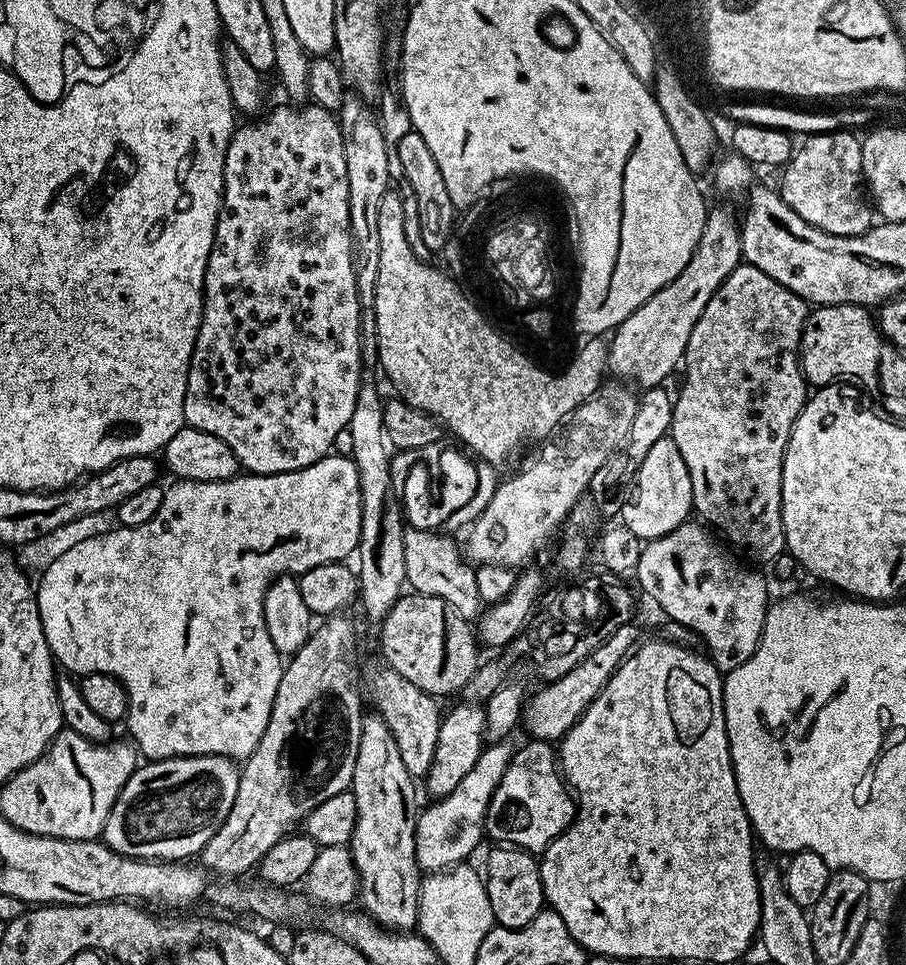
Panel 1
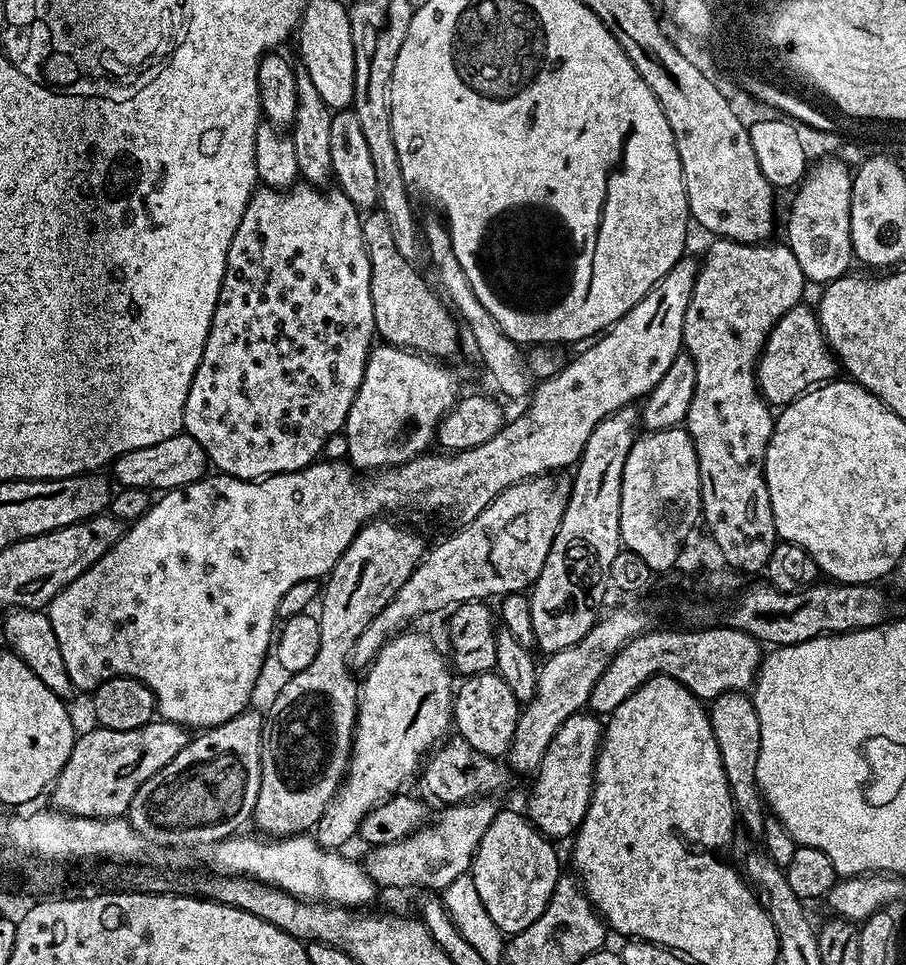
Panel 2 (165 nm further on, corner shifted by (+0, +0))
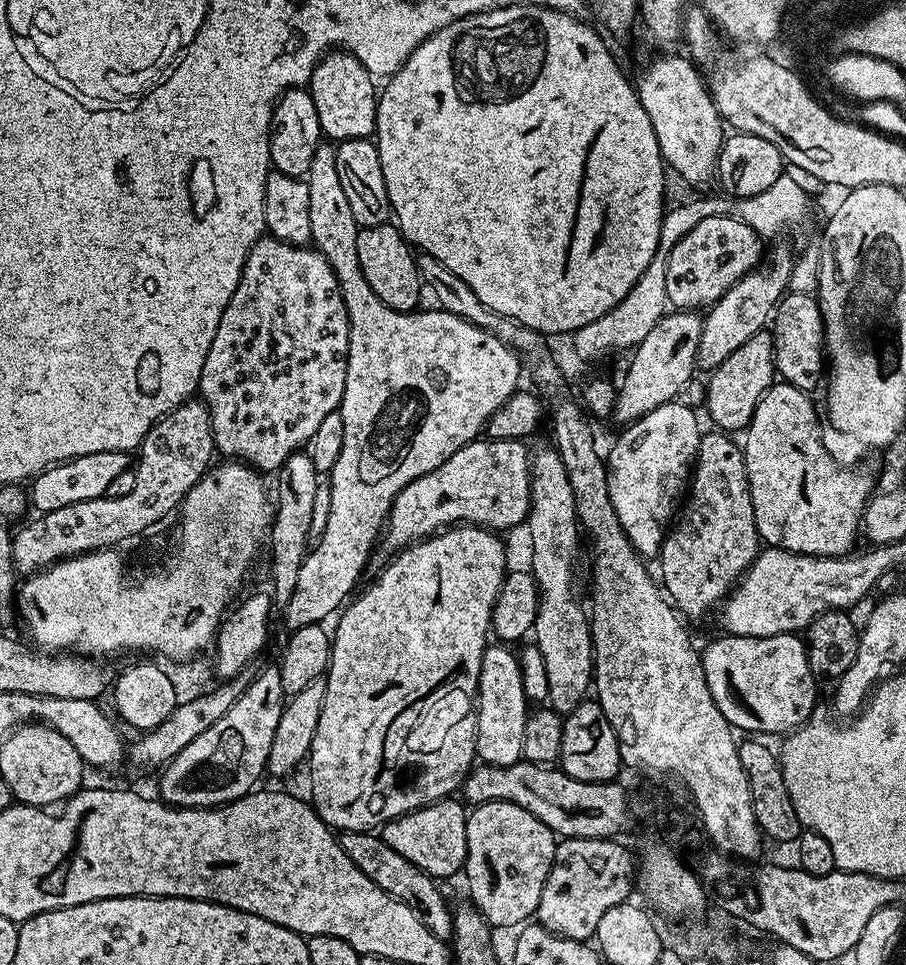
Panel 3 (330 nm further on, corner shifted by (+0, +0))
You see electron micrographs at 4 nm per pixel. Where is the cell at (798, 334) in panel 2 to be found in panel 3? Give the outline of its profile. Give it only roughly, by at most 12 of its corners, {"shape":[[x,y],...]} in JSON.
{"shape":[[759,332],[712,373],[717,429],[747,429],[776,380],[775,339]]}

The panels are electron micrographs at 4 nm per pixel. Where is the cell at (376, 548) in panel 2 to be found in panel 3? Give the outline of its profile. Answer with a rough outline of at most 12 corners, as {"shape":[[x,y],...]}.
{"shape":[[477,438],[394,498],[382,544],[531,510],[522,440]]}

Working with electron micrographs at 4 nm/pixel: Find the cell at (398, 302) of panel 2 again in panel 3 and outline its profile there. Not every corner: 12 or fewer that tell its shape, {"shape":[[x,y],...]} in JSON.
{"shape":[[395,223],[360,228],[370,290],[399,312],[421,307],[417,257]]}

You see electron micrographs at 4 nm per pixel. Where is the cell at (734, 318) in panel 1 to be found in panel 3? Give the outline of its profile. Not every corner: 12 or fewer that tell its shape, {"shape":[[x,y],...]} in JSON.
{"shape":[[704,218],[670,251],[669,305],[707,309],[761,263],[754,229]]}

